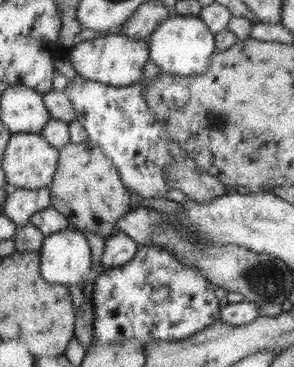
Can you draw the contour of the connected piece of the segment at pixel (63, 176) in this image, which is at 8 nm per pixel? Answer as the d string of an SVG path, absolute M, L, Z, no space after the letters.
M89 139L81 143L69 142L58 152L58 166L48 188L51 207L67 217L73 229L98 233L105 239L117 232L116 221L132 208L130 191L123 185L113 162Z

